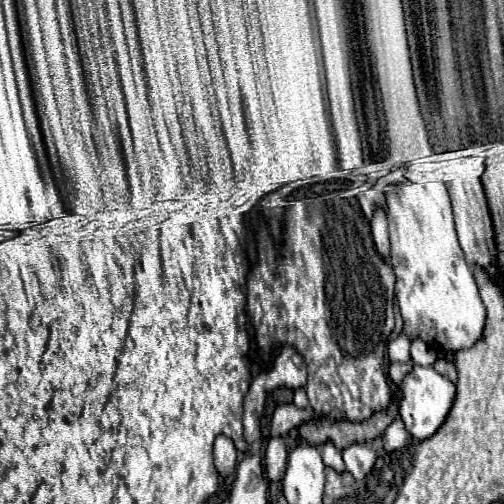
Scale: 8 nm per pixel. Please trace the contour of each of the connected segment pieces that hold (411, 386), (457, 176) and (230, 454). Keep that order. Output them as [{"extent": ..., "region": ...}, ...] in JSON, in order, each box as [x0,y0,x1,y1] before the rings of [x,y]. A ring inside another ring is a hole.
[{"extent":[399,364,455,442],"region":[[[415,364],[411,372],[405,374],[401,386],[399,386],[399,416],[405,424],[405,430],[413,436],[413,440],[421,442],[437,432],[437,428],[445,422],[445,416],[449,414],[453,400],[455,400],[455,384],[443,378],[434,366],[419,366]]]},{"extent":[405,157,497,278],"region":[[[465,157],[457,160],[447,160],[443,162],[413,162],[407,166],[405,178],[411,182],[425,182],[425,180],[439,180],[447,186],[447,192],[451,196],[453,204],[453,214],[455,214],[455,226],[459,234],[461,248],[465,252],[467,262],[483,266],[493,278],[497,276],[497,266],[495,266],[495,240],[493,240],[493,226],[491,226],[491,214],[489,206],[485,200],[483,184],[481,184],[481,174],[485,172],[483,158]]]},{"extent":[213,434,237,486],"region":[[[219,434],[213,444],[213,458],[215,458],[215,468],[225,480],[229,480],[229,486],[233,484],[235,476],[235,464],[237,464],[237,450],[231,438]]]}]

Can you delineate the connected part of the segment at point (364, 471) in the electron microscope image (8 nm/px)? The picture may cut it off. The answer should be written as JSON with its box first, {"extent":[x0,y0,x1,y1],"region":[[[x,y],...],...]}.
{"extent":[343,444,377,480],"region":[[[353,444],[353,446],[343,450],[343,460],[345,460],[347,472],[355,480],[361,480],[371,472],[371,468],[377,460],[377,454],[367,444]]]}

